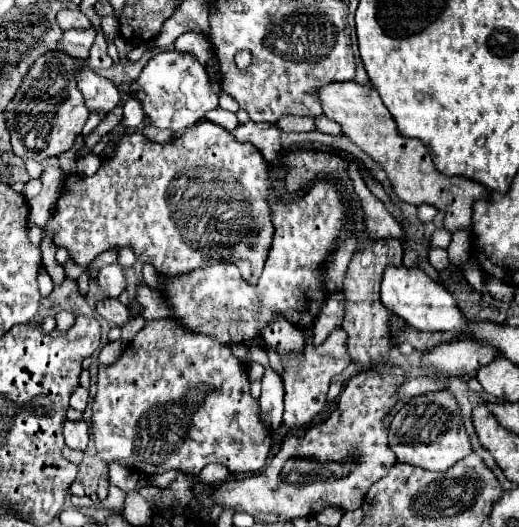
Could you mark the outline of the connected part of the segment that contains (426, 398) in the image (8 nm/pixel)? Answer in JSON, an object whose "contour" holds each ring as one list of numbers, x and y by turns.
{"contour":[[450,391,424,393,408,401,392,419,390,447,398,455,400,463,418,465,428,471,446,471,456,461,472,453,470,439,464,431,462,411]]}

